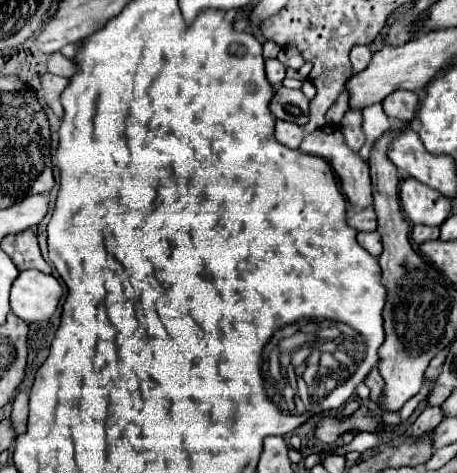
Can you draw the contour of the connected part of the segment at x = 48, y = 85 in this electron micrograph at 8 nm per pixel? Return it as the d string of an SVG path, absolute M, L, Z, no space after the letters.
M41 74L39 76L41 80L41 88L43 88L43 96L49 104L49 108L55 112L55 116L63 116L63 106L59 102L59 94L65 90L65 86L69 84L67 78L61 78L61 76L53 76L53 74Z

